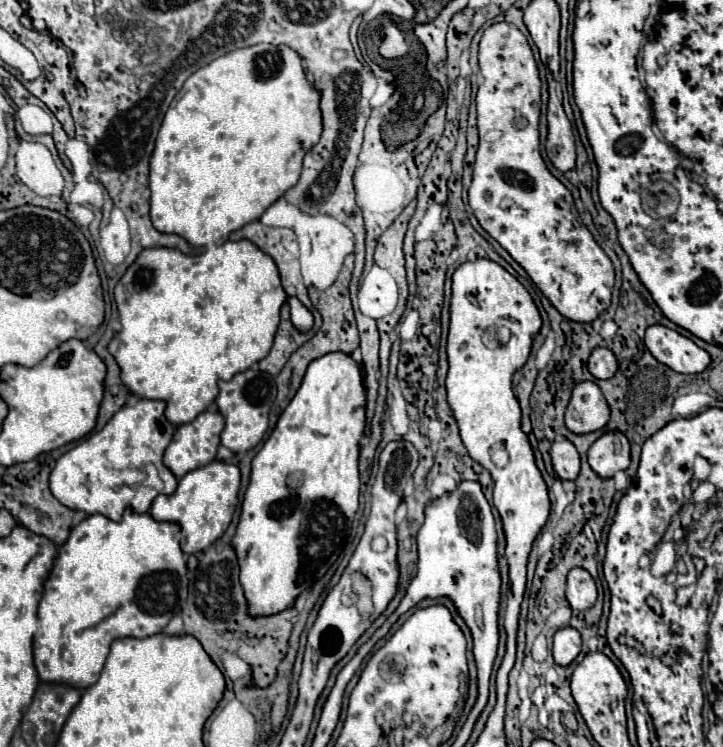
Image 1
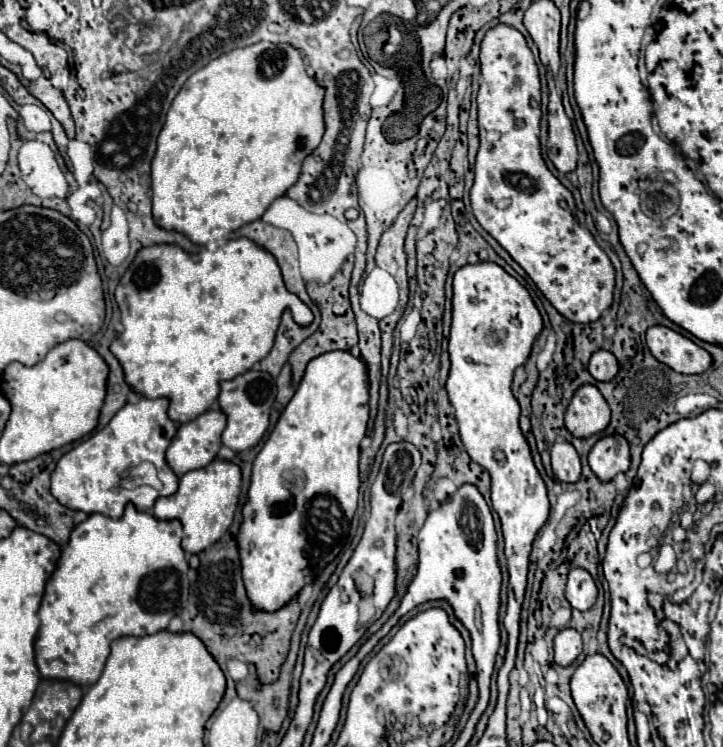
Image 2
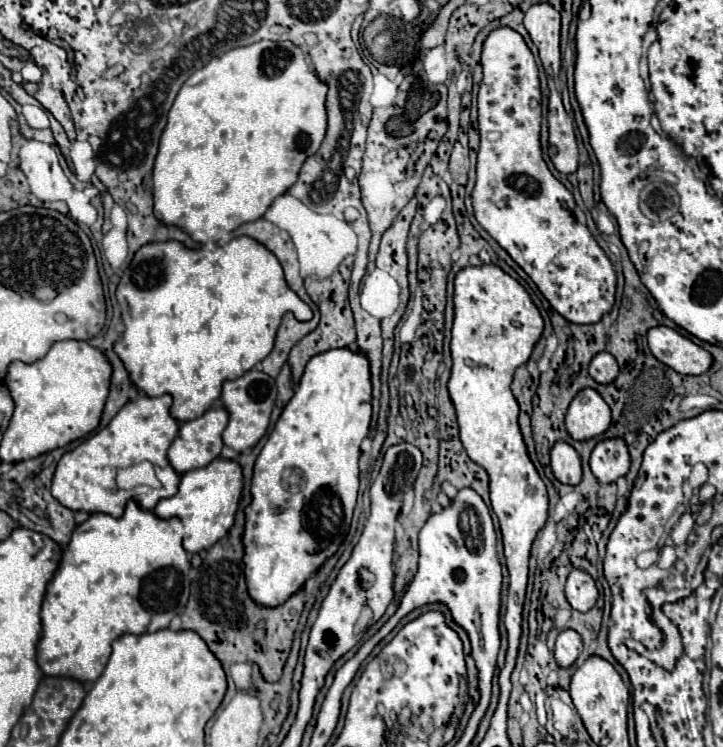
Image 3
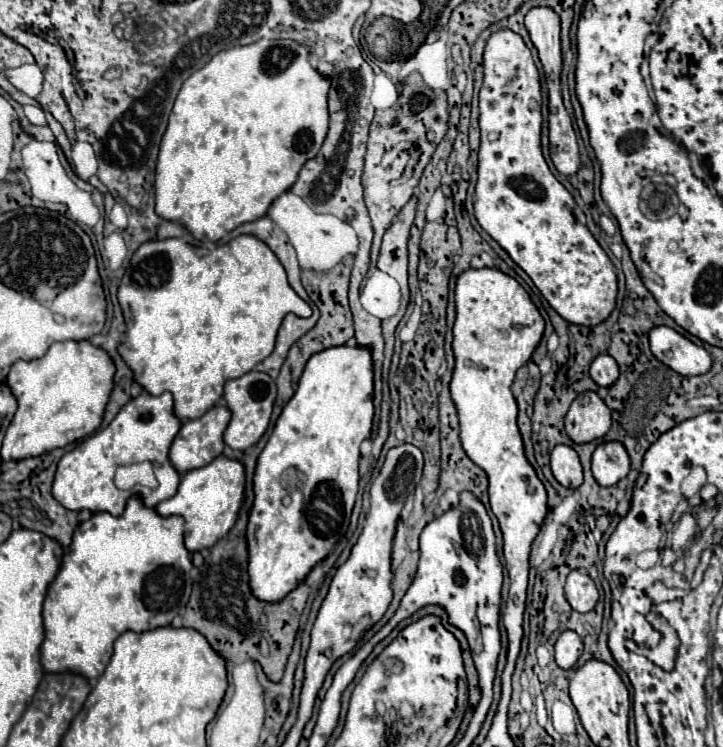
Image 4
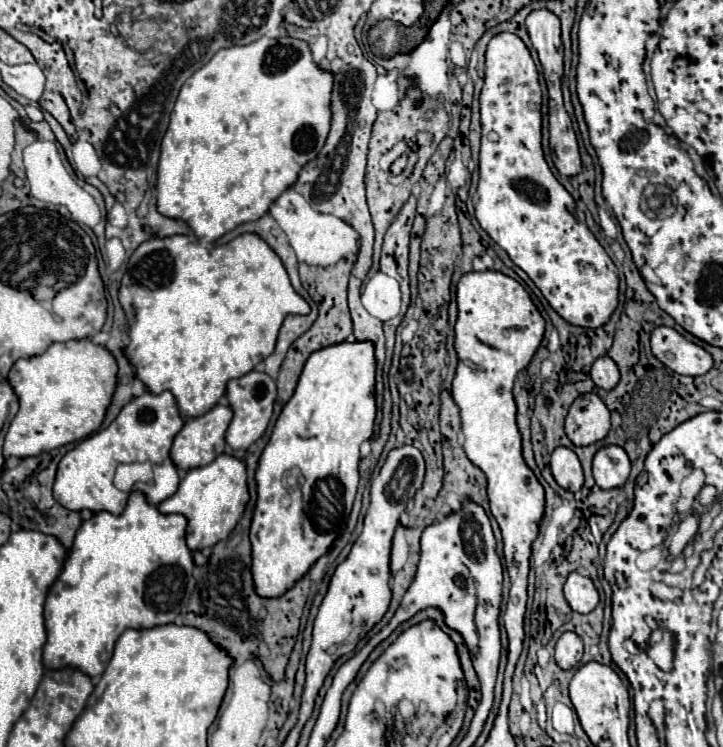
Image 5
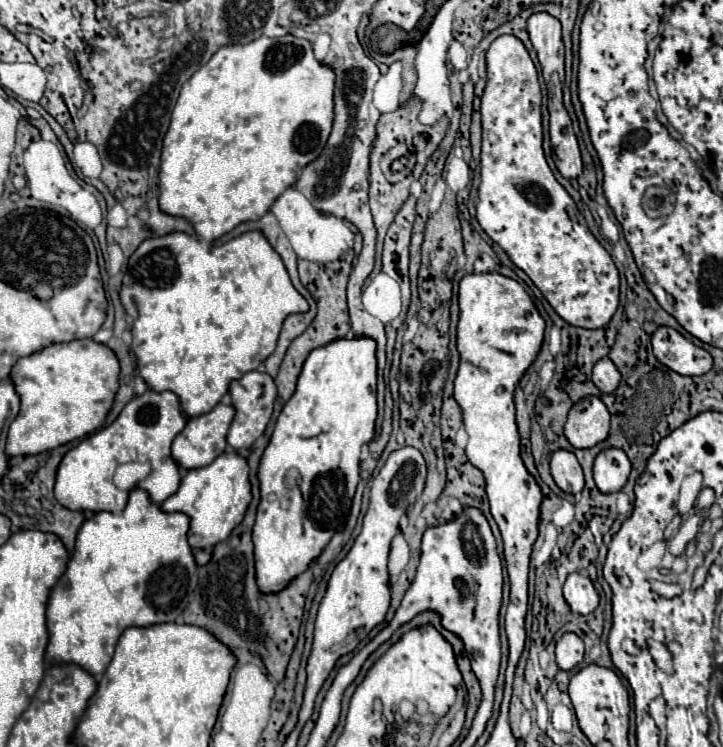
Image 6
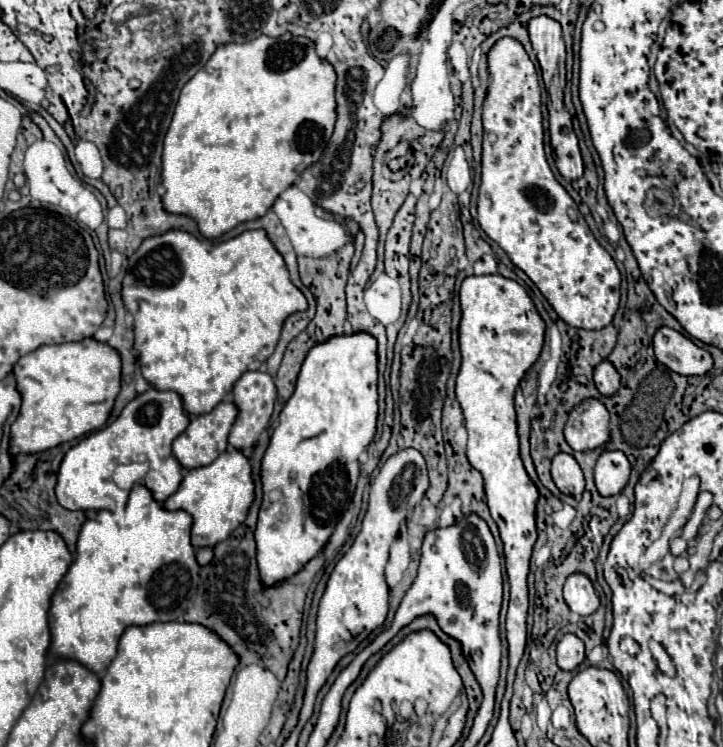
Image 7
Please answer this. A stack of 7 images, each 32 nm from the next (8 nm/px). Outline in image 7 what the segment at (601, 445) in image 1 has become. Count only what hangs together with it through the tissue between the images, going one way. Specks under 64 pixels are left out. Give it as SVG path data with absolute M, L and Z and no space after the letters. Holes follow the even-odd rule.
M602 452L594 468L596 488L602 496L618 496L630 478L630 462L622 452Z

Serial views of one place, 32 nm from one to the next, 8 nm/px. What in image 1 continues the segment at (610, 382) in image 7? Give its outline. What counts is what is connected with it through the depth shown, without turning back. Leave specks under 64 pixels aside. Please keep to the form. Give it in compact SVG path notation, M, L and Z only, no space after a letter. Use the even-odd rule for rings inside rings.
M596 348L588 360L588 370L594 378L598 380L608 380L616 374L618 370L618 362L616 356L612 354L612 350L608 348Z

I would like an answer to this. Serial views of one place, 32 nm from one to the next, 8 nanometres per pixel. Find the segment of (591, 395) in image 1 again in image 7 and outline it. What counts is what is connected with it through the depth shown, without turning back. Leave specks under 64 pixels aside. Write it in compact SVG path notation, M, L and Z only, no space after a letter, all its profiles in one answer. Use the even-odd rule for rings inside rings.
M590 398L580 402L572 408L570 418L566 422L566 442L576 452L588 452L602 446L610 438L608 420L608 412L600 400Z

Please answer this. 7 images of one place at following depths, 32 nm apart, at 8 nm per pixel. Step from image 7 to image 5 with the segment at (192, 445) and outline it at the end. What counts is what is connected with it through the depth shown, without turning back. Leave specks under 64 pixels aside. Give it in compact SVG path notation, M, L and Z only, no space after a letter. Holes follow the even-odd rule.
M218 404L214 406L210 412L206 412L204 416L198 416L198 418L188 418L184 428L176 434L174 438L174 444L172 444L172 450L170 450L170 458L172 462L180 468L180 470L192 470L192 468L200 468L200 466L206 466L210 464L216 456L220 456L224 452L224 446L226 446L226 440L224 440L224 434L230 426L230 420L232 420L232 408L226 406L226 404Z

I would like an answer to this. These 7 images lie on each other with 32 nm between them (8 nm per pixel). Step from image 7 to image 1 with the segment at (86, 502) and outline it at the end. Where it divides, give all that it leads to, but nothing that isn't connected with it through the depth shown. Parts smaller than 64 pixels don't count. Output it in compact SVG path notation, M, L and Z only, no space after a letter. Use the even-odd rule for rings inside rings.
M146 398L134 406L120 408L100 432L94 432L56 462L54 472L50 474L50 492L54 498L66 508L82 510L86 514L104 514L110 520L120 520L128 506L132 506L134 512L148 512L160 492L154 488L130 488L138 480L138 468L146 462L152 462L158 468L164 482L164 494L172 494L178 480L162 458L176 428L168 422L164 412L164 400Z

